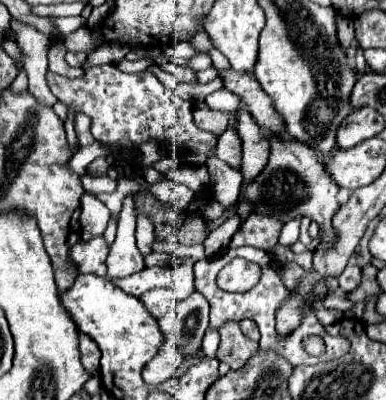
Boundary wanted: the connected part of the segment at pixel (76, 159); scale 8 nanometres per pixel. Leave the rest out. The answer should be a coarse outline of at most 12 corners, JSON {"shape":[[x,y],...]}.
{"shape":[[95,141],[80,147],[68,166],[83,175],[94,159],[107,157],[108,148]]}

